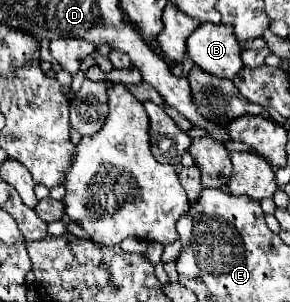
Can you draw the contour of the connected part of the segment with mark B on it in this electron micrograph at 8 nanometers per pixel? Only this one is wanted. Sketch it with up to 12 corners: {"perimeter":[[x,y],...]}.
{"perimeter":[[201,24],[187,54],[217,78],[243,68],[225,24]]}

